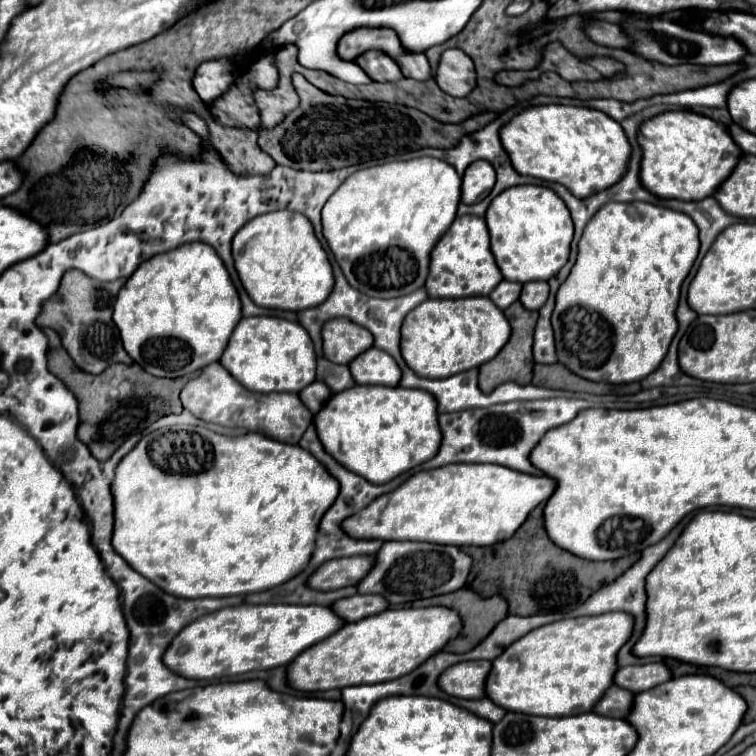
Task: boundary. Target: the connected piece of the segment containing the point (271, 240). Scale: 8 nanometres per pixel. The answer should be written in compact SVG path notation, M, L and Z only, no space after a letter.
M274 211L266 215L258 215L248 221L232 241L232 255L238 277L248 291L250 299L266 309L282 309L282 311L304 311L308 307L316 307L316 303L324 303L332 293L332 267L326 251L314 235L312 223L294 211Z

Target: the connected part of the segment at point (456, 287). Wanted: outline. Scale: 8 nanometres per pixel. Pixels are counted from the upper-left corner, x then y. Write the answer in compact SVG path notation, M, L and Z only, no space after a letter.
M476 215L456 217L450 231L436 243L430 261L430 275L426 279L426 291L430 297L470 297L490 295L490 291L502 281L502 273L496 267L490 251L490 235L486 221Z

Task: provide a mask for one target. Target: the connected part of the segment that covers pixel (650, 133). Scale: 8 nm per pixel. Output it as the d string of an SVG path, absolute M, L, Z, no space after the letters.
M664 111L650 117L638 129L638 145L642 149L642 185L662 199L682 201L710 197L732 173L742 155L738 145L730 139L726 125L692 111Z

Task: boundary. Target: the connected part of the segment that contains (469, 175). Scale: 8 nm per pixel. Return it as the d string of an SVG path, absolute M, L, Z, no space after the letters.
M488 161L472 163L462 177L462 203L472 205L482 201L496 183L496 171Z

